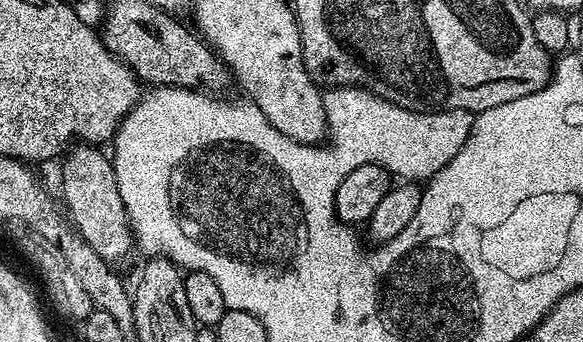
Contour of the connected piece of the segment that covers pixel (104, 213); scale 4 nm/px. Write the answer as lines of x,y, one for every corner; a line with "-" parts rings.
76,143
66,149
63,160
63,198
69,218
81,239
101,256
105,263
115,266
118,260
133,252
131,226
127,222
125,202
117,190
117,174
112,157
94,144

